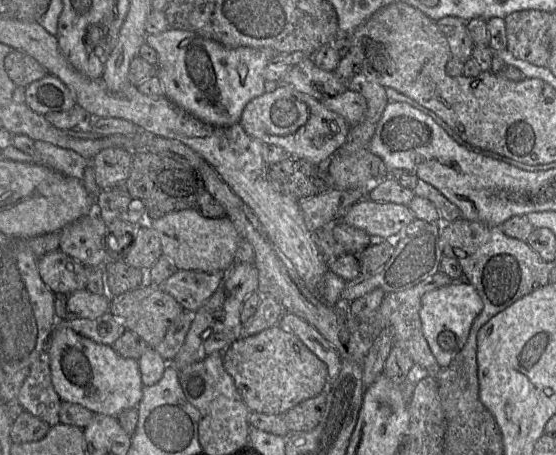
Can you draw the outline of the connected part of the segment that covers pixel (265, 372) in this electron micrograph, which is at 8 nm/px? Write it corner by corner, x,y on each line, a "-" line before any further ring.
274,325
253,336
240,337
223,352
222,362
226,372
233,378
235,386
249,410
251,412
258,412
262,414
284,415
288,410
295,407
299,403
321,394
328,386
329,381
333,381
329,380
327,365
321,361
297,336
282,329
279,325

